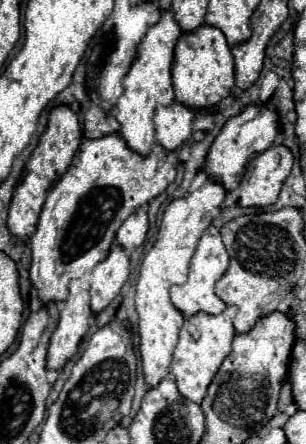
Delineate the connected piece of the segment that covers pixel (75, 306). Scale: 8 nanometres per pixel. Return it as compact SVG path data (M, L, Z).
M81 289L69 295L67 301L59 303L59 321L51 335L47 351L47 367L61 371L69 357L75 357L79 343L89 329L93 313L89 307L89 291Z

